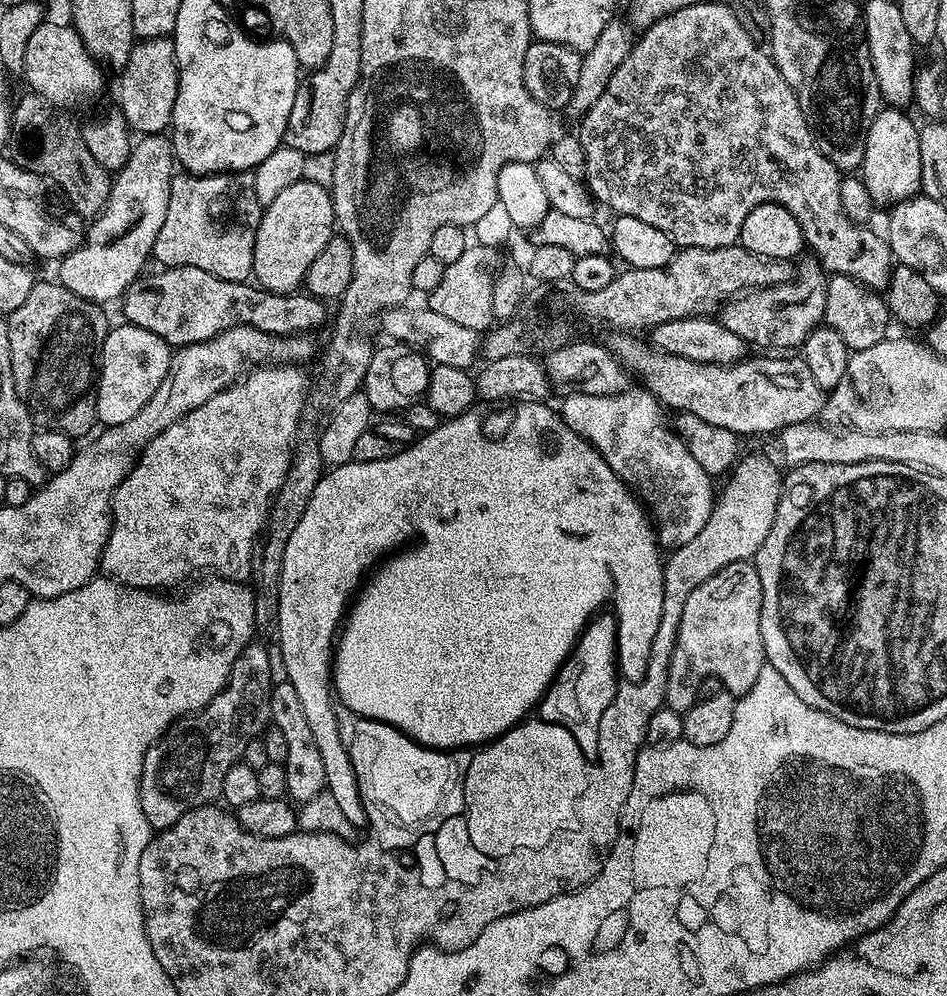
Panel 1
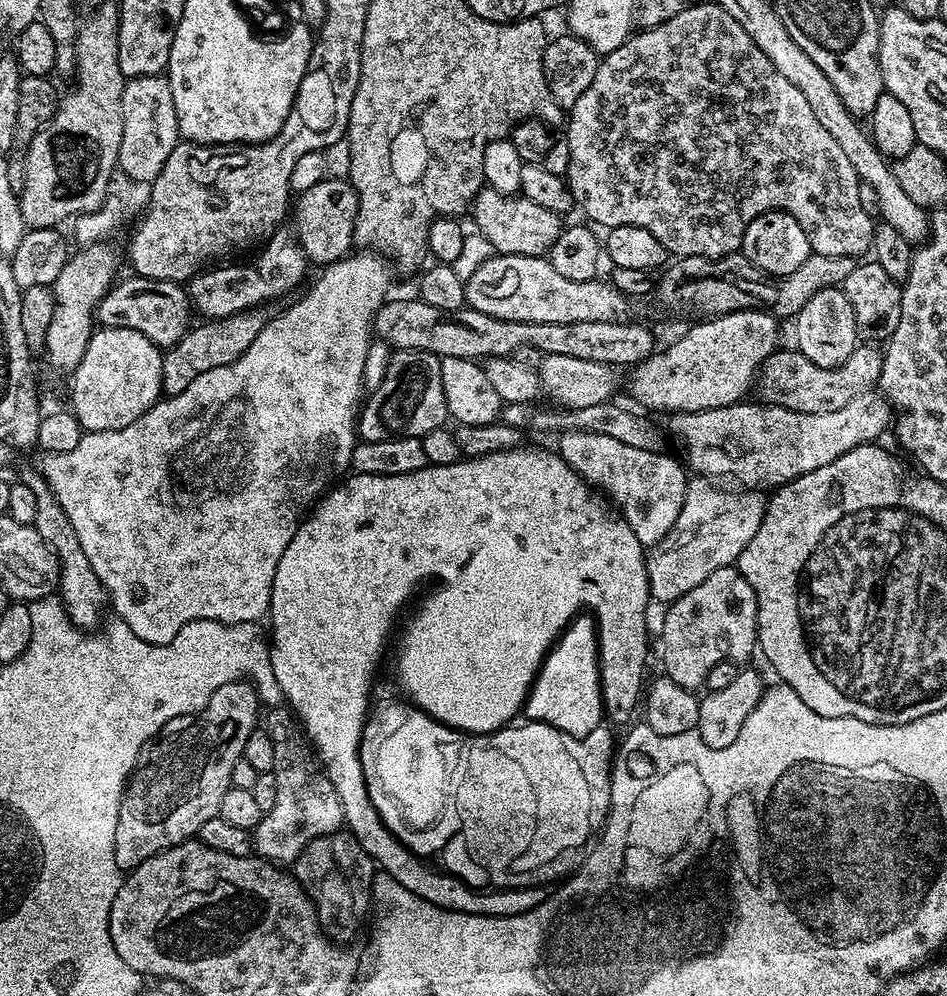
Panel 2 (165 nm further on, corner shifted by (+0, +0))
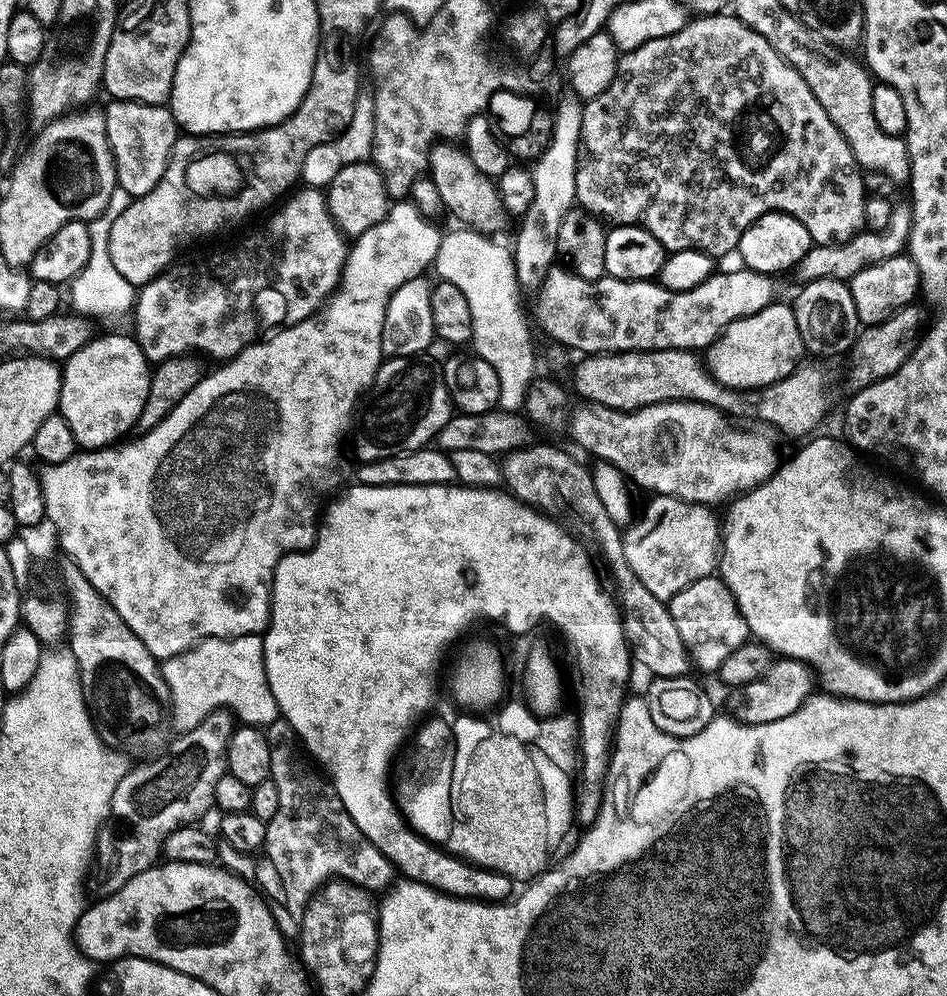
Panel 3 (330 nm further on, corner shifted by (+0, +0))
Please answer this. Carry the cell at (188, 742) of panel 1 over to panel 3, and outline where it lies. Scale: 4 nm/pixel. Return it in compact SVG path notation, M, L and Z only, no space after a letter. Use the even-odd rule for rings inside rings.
M231 711L212 712L202 723L194 726L194 730L180 732L177 740L173 744L171 741L163 754L137 763L140 764L137 768L129 767L125 771L118 782L118 790L114 790L111 813L96 835L94 864L100 867L100 873L96 880L89 879L86 884L87 891L91 895L93 892L93 897L103 898L122 890L122 886L126 886L134 874L142 874L142 870L152 867L161 859L164 840L169 834L191 825L213 807L214 786L218 786L218 778L225 776L228 770L228 738L233 731L234 717Z

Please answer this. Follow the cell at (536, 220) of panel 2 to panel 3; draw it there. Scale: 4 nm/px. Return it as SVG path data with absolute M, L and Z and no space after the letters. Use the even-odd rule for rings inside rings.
M436 142L428 149L427 175L431 176L434 186L438 186L438 194L444 203L443 211L449 212L461 225L476 229L481 233L491 233L492 224L502 217L502 209L498 193L491 176L484 176L474 162L470 162L468 153L463 147L456 148L452 142Z

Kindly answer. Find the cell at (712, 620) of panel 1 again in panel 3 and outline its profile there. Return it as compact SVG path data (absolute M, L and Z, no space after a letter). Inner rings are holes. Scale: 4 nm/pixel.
M719 575L698 578L698 582L674 594L674 598L667 601L667 605L670 618L674 618L678 634L682 634L691 661L704 672L715 673L722 666L722 662L726 662L726 657L738 650L738 646L749 643L750 633L746 618L742 618L734 594L730 594Z

